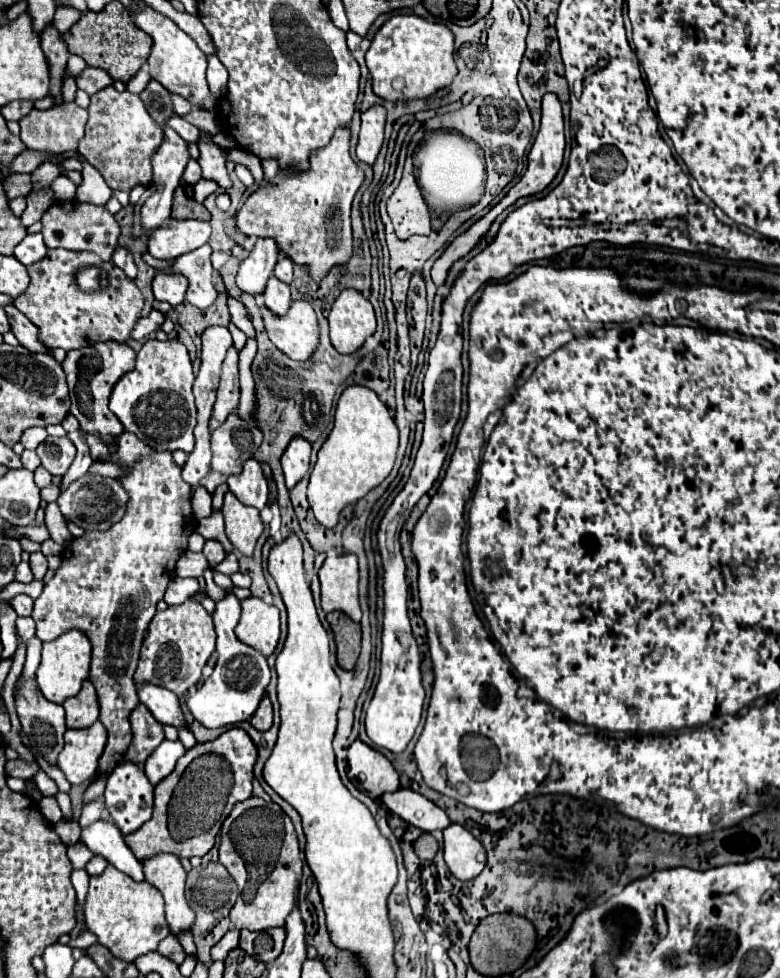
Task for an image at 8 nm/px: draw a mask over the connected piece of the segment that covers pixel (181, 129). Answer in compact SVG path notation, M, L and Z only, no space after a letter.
M171 116L171 118L167 118L167 122L163 124L163 128L167 128L167 126L171 126L181 138L185 138L187 142L197 142L197 138L199 138L199 128L197 126L193 126L193 124L189 124L189 122L185 122L183 118L179 118L179 116Z

